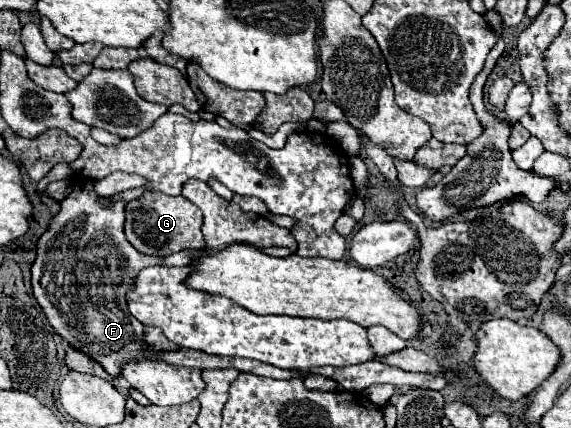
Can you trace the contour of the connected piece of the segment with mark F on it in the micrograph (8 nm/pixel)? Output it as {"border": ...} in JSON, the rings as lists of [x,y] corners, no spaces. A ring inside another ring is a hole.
{"border":[[[77,181],[73,191],[61,201],[61,211],[53,217],[49,223],[49,229],[41,235],[37,241],[37,257],[31,267],[31,285],[33,285],[33,295],[41,309],[47,315],[47,321],[51,327],[67,339],[75,349],[93,355],[95,361],[103,365],[103,369],[111,377],[119,377],[123,365],[131,359],[143,359],[145,353],[155,355],[147,341],[143,339],[145,327],[141,321],[131,317],[125,301],[125,293],[133,287],[135,275],[149,265],[167,265],[167,267],[177,267],[177,265],[187,265],[189,255],[185,253],[175,253],[171,257],[147,257],[145,253],[139,253],[131,243],[125,239],[123,233],[123,223],[125,223],[125,203],[109,203],[105,205],[99,195],[93,193],[93,181]]]}

